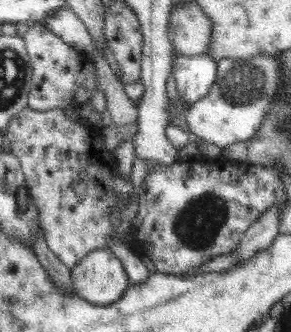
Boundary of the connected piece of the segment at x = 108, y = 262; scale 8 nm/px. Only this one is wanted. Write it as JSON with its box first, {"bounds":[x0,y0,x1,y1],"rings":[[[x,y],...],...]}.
{"bounds":[69,247,131,306],"rings":[[[107,247],[91,251],[69,270],[74,293],[99,306],[115,302],[131,285],[121,260]]]}

